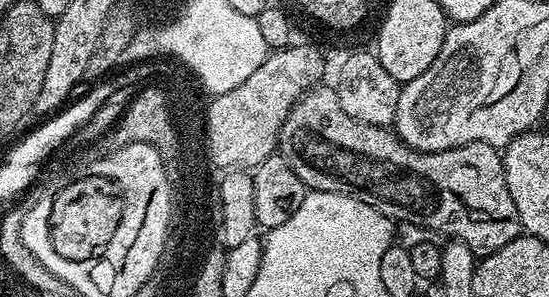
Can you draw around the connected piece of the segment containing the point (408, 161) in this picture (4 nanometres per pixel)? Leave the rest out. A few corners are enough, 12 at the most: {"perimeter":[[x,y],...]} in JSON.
{"perimeter":[[318,84],[277,153],[477,256],[523,233],[499,147],[422,154]]}

